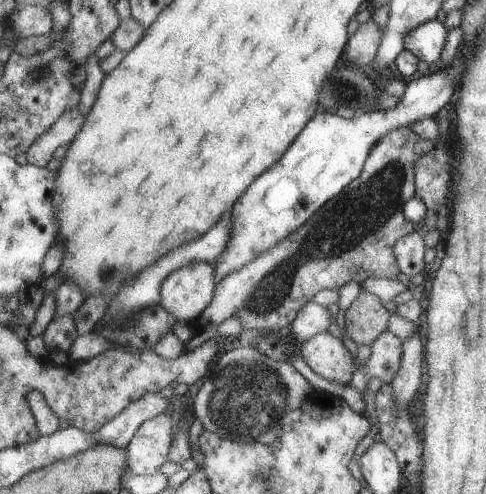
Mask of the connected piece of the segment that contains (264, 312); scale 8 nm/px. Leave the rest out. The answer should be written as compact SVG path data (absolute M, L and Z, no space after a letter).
M400 126L382 136L369 153L363 172L341 194L329 200L297 233L290 234L269 253L262 254L255 262L221 281L215 300L211 301L193 325L196 335L202 338L209 336L217 324L231 317L240 318L243 330L255 328L261 333L277 332L285 326L292 326L302 308L325 288L341 288L351 280L362 284L375 276L399 278L402 270L394 253L395 243L406 234L422 230L420 224L407 220L403 204L416 196L417 161L434 148L435 141L419 136L411 127Z

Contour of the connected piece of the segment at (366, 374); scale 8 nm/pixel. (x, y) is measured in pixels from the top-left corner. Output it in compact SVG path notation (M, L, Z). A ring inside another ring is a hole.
M391 331L383 333L372 344L373 354L370 356L364 370L356 370L354 377L351 379L349 386L355 388L357 391L365 392L367 384L373 380L373 378L378 378L381 380L382 384L393 384L394 378L399 372L399 367L401 366L401 361L403 358L404 351L404 340L401 340L396 334L393 334Z

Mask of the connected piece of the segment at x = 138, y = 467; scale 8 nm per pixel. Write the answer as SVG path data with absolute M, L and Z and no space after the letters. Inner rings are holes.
M167 411L142 424L128 446L128 467L135 475L154 475L170 460L173 420Z

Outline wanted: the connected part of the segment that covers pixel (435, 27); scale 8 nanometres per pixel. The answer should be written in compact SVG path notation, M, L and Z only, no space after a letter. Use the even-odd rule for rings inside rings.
M433 19L407 33L404 38L405 48L430 65L442 57L447 35L447 27Z

